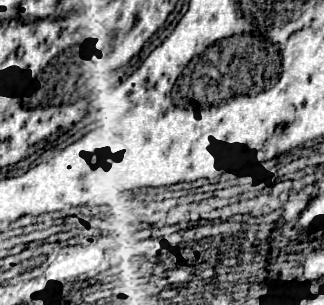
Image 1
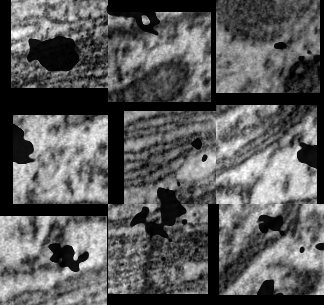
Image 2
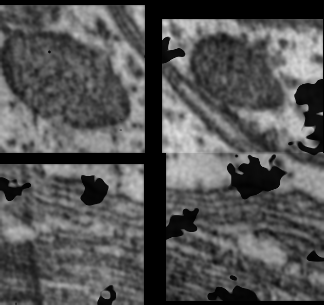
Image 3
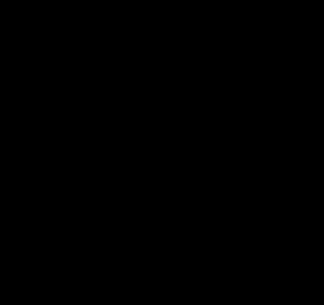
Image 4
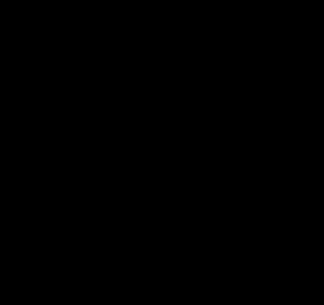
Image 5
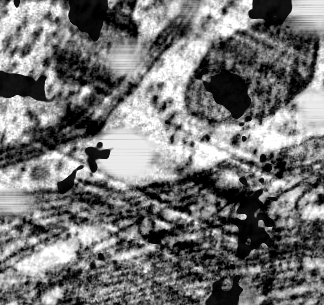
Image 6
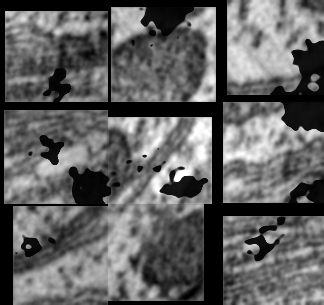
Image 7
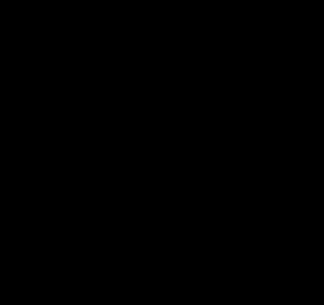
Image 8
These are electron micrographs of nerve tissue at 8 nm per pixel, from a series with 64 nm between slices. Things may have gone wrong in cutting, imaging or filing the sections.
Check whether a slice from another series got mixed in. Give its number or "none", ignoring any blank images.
none

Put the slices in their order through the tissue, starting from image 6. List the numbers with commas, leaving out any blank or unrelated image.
6, 7, 3, 1, 2

